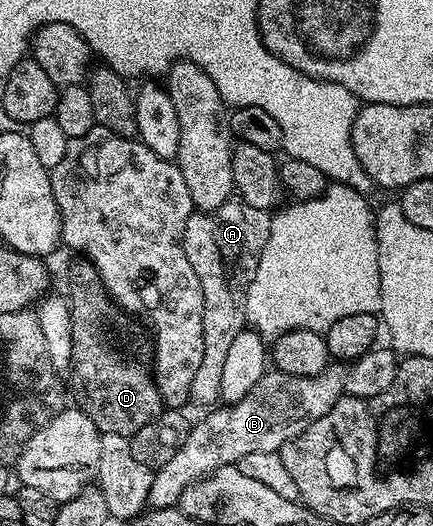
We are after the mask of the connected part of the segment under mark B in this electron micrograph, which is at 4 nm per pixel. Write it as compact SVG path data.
M330 364L315 376L291 376L282 370L270 369L243 400L221 408L225 410L210 409L202 422L194 421L190 425L183 448L179 448L167 464L156 467L148 505L155 510L176 506L187 484L205 478L220 466L236 464L247 452L280 451L284 442L311 428L319 416L327 416L344 394L345 370L340 365Z

